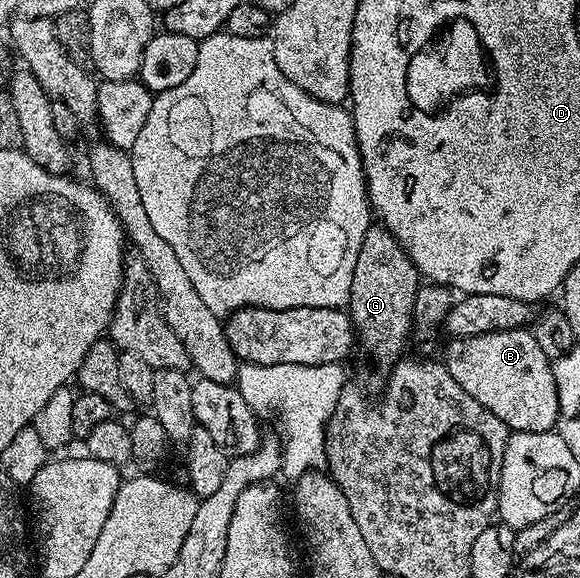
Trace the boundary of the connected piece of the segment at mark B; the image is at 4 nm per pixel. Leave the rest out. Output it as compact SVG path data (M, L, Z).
M529 328L459 337L449 343L444 364L452 379L510 430L546 435L560 421L552 361L540 351L540 343Z

